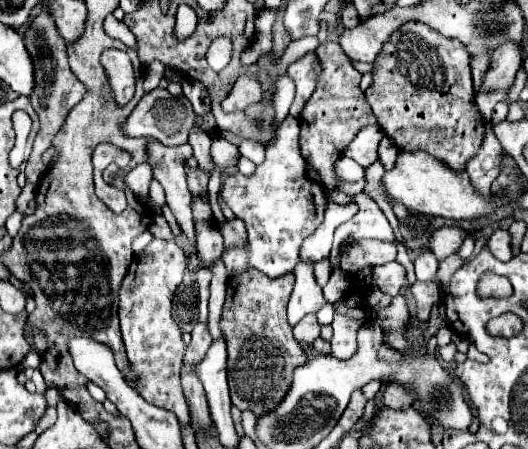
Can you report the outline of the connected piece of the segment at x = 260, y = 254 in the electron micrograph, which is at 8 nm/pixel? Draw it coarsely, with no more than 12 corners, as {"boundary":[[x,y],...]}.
{"boundary":[[286,117],[254,175],[230,175],[222,201],[247,247],[222,254],[228,279],[294,271],[328,195],[306,175]]}

